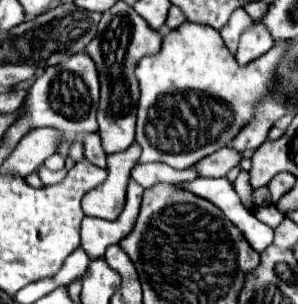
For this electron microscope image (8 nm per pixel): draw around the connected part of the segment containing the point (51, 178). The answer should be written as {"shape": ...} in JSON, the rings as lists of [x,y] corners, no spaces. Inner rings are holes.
{"shape":[[[40,166],[36,172],[38,172],[40,180],[42,180],[46,186],[48,186],[48,184],[58,184],[58,182],[62,182],[62,178],[66,176],[66,170],[58,170],[58,172],[52,172],[52,170],[44,168],[44,166]]]}

